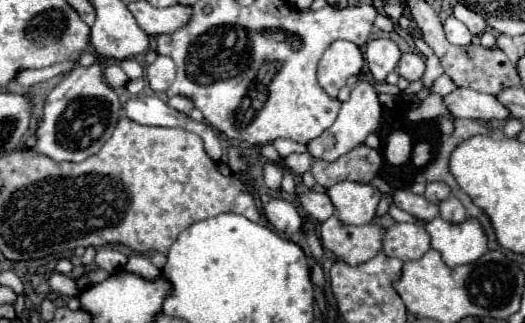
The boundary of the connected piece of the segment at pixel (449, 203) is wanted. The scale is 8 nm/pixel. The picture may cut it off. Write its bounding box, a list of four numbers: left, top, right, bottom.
[440,197,466,223]

